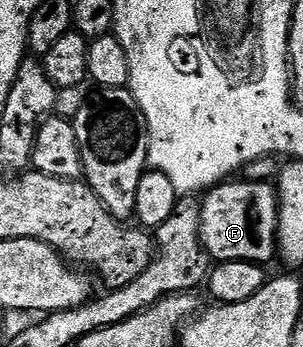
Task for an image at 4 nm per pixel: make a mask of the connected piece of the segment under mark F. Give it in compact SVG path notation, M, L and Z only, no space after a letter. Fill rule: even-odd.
M247 178L221 182L203 197L200 205L200 237L204 249L216 262L250 260L263 265L264 260L277 255L279 217L280 198L271 183Z

